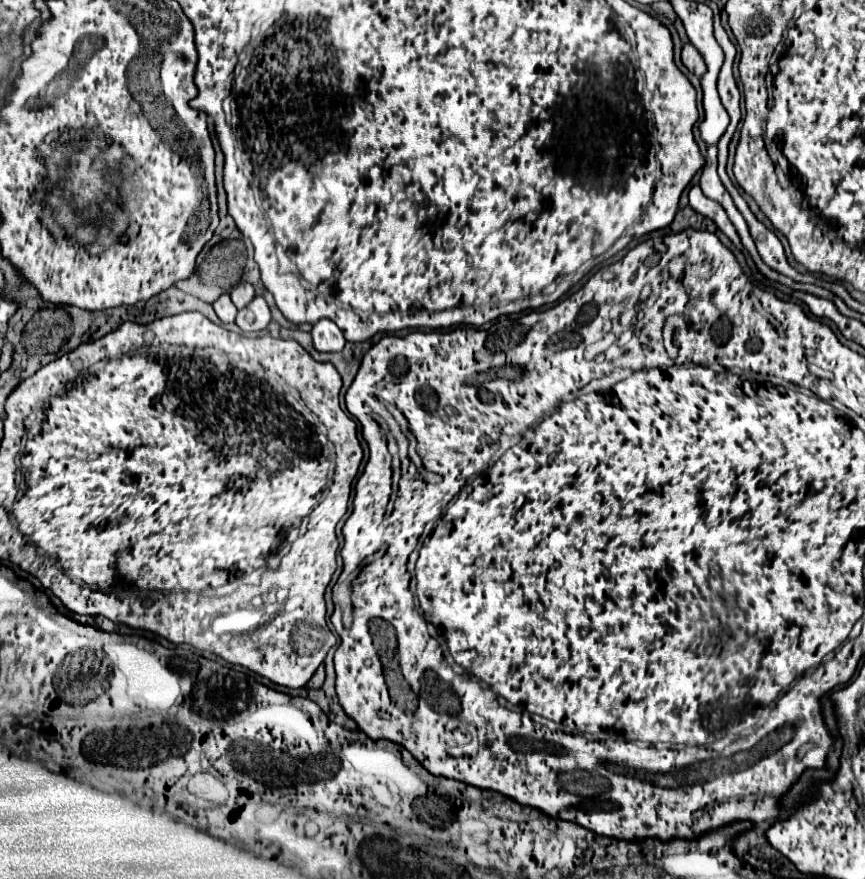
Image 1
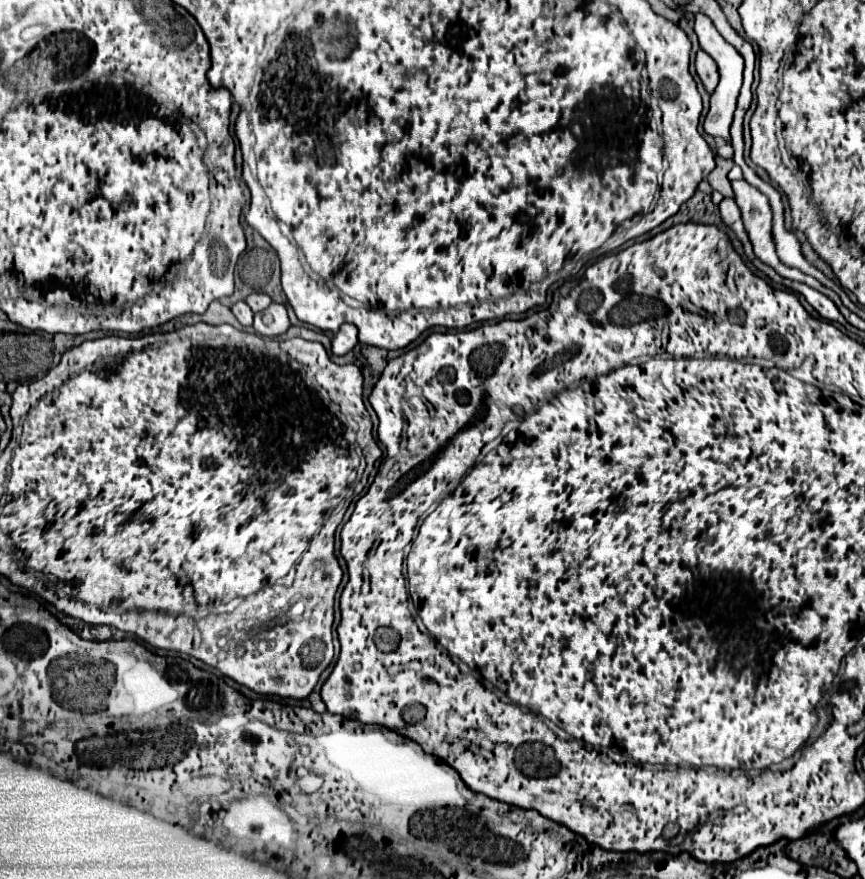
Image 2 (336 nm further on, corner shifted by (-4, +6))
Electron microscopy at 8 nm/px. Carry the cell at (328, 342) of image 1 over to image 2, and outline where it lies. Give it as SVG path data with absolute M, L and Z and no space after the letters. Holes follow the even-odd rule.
M344 323L332 339L332 351L334 351L334 355L344 355L344 353L352 351L356 343L358 343L358 329L350 323Z

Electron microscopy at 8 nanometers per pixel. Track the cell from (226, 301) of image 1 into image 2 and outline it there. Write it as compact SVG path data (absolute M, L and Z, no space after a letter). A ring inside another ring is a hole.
M244 301L232 305L232 313L236 315L236 319L238 319L244 327L250 327L250 325L252 325L252 317L254 317L254 313L252 313L252 309L250 309Z

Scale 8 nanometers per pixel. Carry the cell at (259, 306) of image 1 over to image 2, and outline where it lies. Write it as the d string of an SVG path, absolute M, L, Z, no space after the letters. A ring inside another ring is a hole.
M272 303L268 309L254 315L254 329L262 337L280 337L290 327L286 307L282 303Z

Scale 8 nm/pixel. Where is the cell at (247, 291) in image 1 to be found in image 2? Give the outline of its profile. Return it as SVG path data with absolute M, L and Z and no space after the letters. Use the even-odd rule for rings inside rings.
M252 293L252 295L246 299L246 303L250 305L250 309L252 309L254 313L258 313L258 311L264 311L264 309L272 303L272 299L270 299L266 293Z

